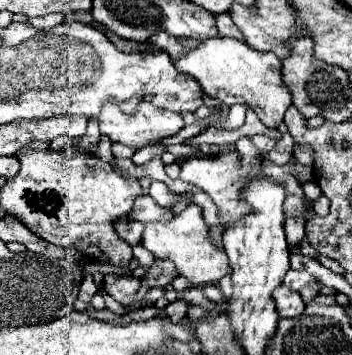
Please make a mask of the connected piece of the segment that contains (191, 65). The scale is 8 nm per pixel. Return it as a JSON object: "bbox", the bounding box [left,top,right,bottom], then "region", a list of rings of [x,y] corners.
{"bbox":[149,34,291,128],"region":[[[155,34],[155,38],[151,38],[149,42],[157,44],[161,50],[167,50],[175,68],[191,74],[203,86],[203,92],[207,96],[217,98],[225,106],[243,104],[247,108],[253,108],[253,112],[267,128],[277,128],[283,122],[283,114],[291,106],[291,92],[283,84],[281,60],[275,54],[253,50],[247,44],[235,42],[233,38],[203,40],[197,50],[187,54],[183,54],[179,40],[169,34]]]}

